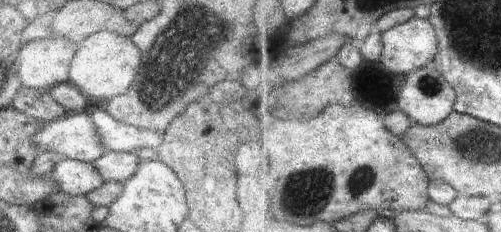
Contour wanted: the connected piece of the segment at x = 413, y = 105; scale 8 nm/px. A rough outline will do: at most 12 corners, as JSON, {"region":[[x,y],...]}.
{"region":[[437,69],[407,76],[401,108],[427,126],[455,112],[457,92]]}

